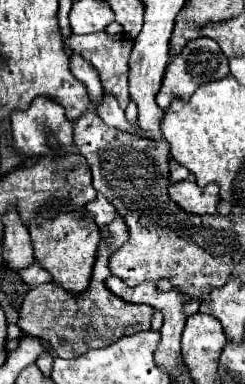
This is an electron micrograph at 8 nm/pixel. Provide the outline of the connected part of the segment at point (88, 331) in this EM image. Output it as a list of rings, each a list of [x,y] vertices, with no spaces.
[[[117,215],[115,221],[111,221],[111,225],[103,227],[103,231],[107,231],[111,235],[111,239],[109,239],[109,243],[103,243],[99,247],[91,283],[83,293],[69,293],[67,289],[63,291],[61,285],[51,281],[51,283],[43,283],[43,285],[29,289],[19,307],[19,321],[17,321],[19,329],[25,335],[47,339],[53,345],[53,349],[57,351],[57,355],[63,359],[79,357],[79,355],[87,353],[89,349],[107,347],[125,335],[147,331],[151,327],[153,307],[127,303],[127,301],[115,297],[105,287],[105,279],[111,275],[107,261],[123,245],[123,241],[127,241],[127,225]]]

